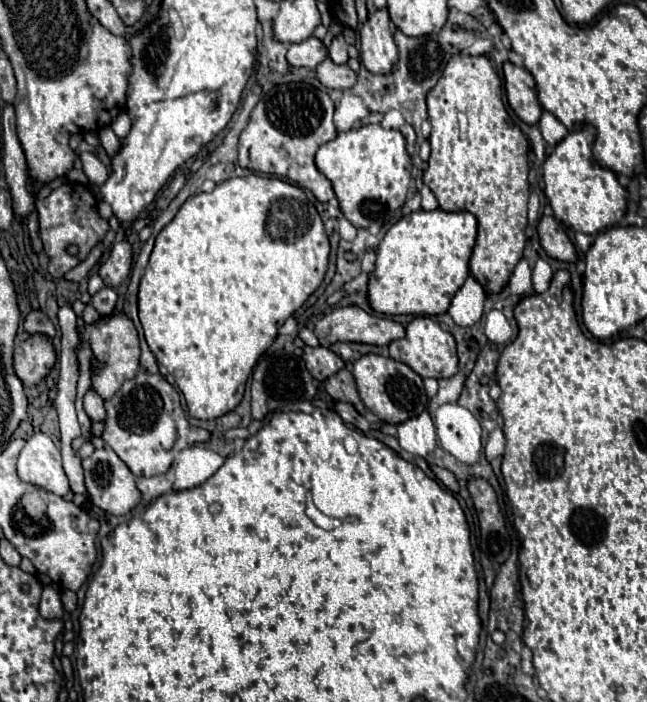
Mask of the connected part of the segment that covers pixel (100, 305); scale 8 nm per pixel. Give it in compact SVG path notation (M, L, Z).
M104 285L96 295L92 295L90 305L100 313L100 315L110 315L116 305L116 291L110 285Z

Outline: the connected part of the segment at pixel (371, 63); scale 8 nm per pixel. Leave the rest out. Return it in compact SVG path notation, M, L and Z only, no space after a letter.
M376 11L360 29L360 57L372 75L386 75L398 63L398 47L392 39L390 17L386 11Z

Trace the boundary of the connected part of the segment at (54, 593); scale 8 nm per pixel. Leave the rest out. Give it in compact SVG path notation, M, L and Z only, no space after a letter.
M44 587L42 599L40 599L40 615L46 619L58 619L64 613L62 601L60 601L60 591L56 587Z

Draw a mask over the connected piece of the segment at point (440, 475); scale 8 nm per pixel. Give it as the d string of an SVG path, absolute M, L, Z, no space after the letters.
M429 464L429 466L437 479L440 480L448 490L453 493L458 493L459 485L452 472L445 468L433 466L432 464Z

